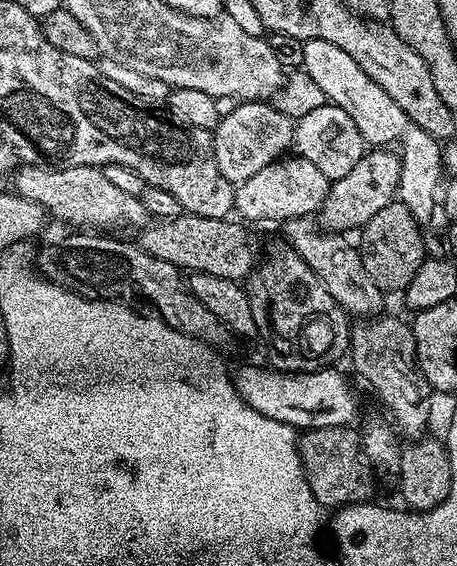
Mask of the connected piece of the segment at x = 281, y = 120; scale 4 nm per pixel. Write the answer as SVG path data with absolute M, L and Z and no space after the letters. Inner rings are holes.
M241 101L229 115L221 117L216 129L211 131L218 172L233 184L248 180L279 159L285 153L283 150L293 145L293 131L293 118L276 110L267 101Z

